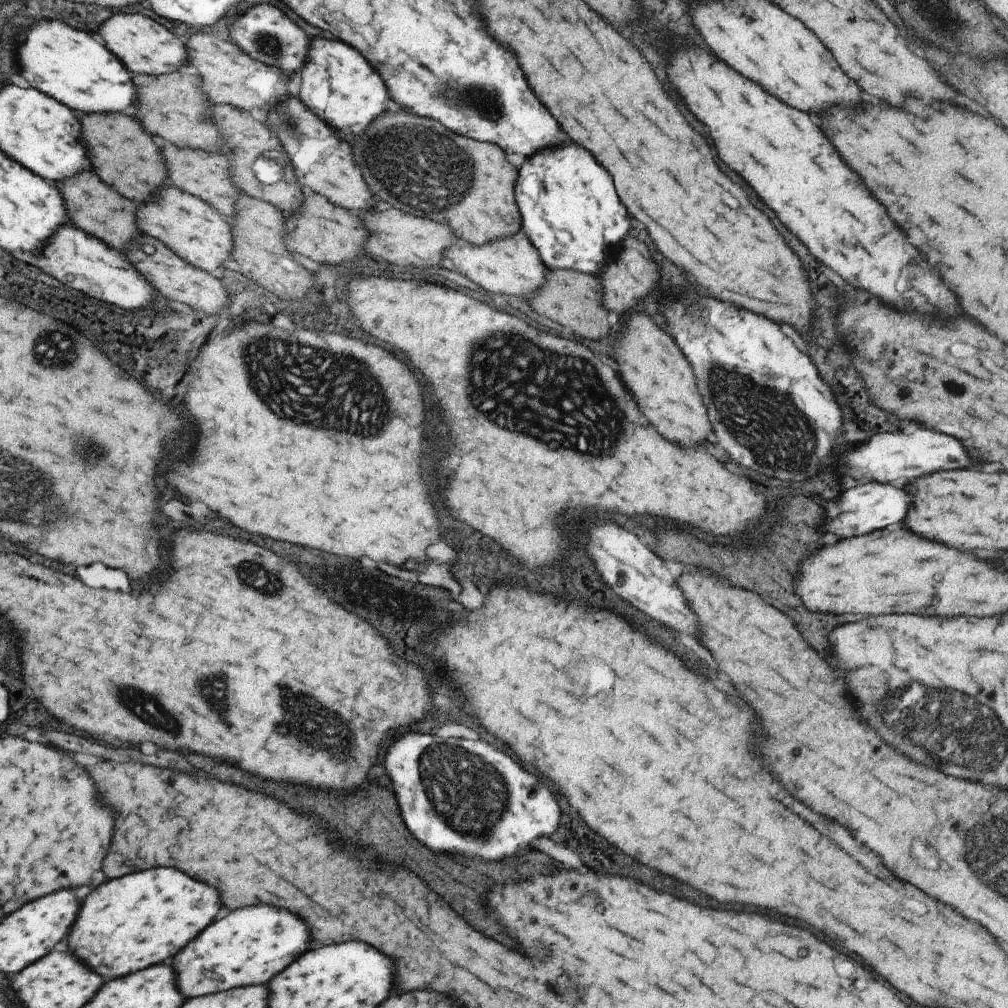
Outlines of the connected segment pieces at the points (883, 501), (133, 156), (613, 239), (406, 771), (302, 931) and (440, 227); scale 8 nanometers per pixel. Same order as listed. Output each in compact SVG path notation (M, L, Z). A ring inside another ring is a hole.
M877 482L859 484L845 490L839 496L839 514L837 518L831 520L831 524L829 524L829 518L825 520L825 530L841 538L859 536L873 530L883 530L889 524L901 522L905 518L905 512L911 508L911 504L913 504L913 498L903 488L893 488L889 484L877 484Z
M119 112L103 114L81 113L81 134L87 158L91 154L91 170L116 193L136 203L147 202L167 180L165 162L161 156L160 142L154 139L140 124Z
M563 144L555 150L537 152L519 168L514 186L515 202L521 215L522 231L537 250L541 262L550 270L575 270L583 274L597 274L607 258L615 252L617 244L631 228L627 210L617 200L611 176L579 146Z
M407 732L387 748L385 768L393 784L391 788L395 790L395 804L403 824L407 826L411 836L427 846L433 854L443 852L463 858L481 858L485 862L503 860L529 852L533 840L557 830L559 806L549 788L527 774L499 748L483 740L443 740L433 734Z
M249 906L233 910L205 928L199 938L187 944L171 960L183 996L203 996L211 992L231 990L269 982L287 964L299 958L309 946L307 926L291 912L271 906ZM205 976L205 978L203 978ZM217 976L217 978L209 978Z
M381 206L379 209L356 213L363 222L369 236L363 242L362 250L372 258L382 258L395 266L415 266L415 268L431 268L443 257L443 250L454 244L457 239L451 228L434 220L399 212L395 208Z

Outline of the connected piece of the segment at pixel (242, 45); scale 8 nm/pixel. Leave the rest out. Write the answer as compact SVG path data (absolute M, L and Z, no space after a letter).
M259 4L255 8L249 8L245 14L235 17L229 27L229 38L231 42L251 60L261 64L277 68L279 72L291 74L299 70L305 64L309 38L297 28L285 14L281 14L275 6Z

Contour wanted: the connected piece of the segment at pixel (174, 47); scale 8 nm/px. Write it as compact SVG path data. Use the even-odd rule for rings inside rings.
M113 14L99 26L99 36L103 46L115 55L115 58L131 73L144 77L161 79L163 74L169 72L188 70L189 56L183 50L183 44L161 24L139 16L139 14Z

